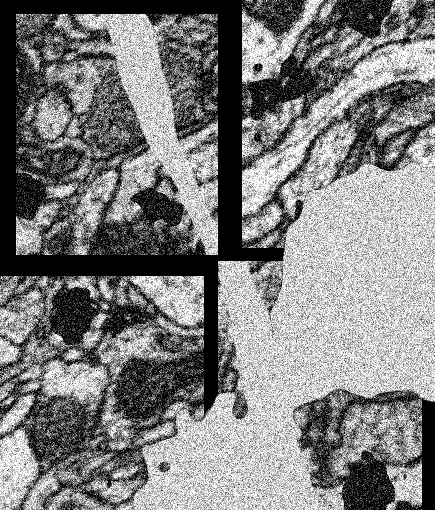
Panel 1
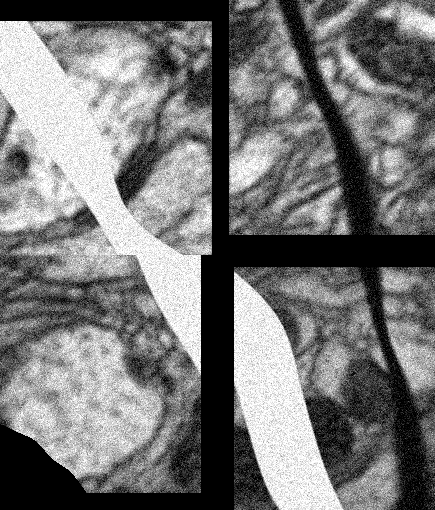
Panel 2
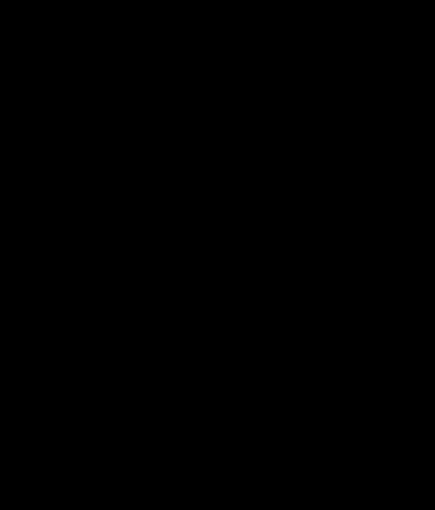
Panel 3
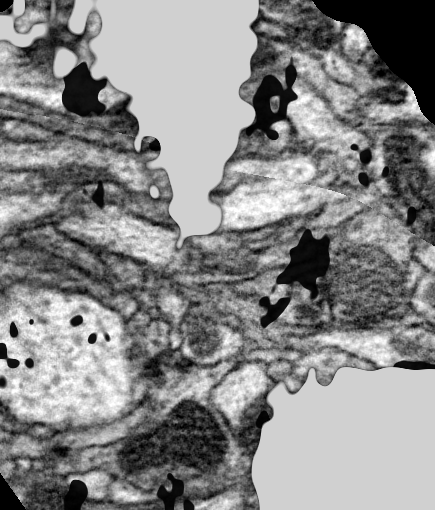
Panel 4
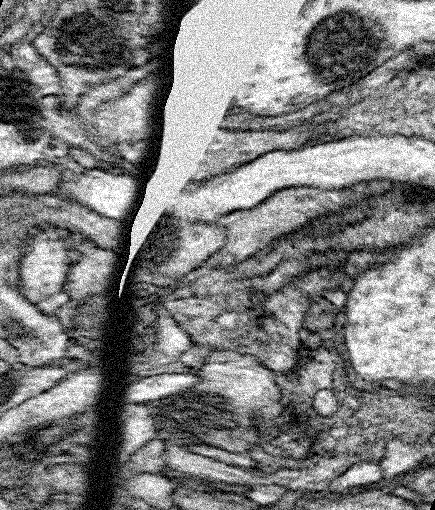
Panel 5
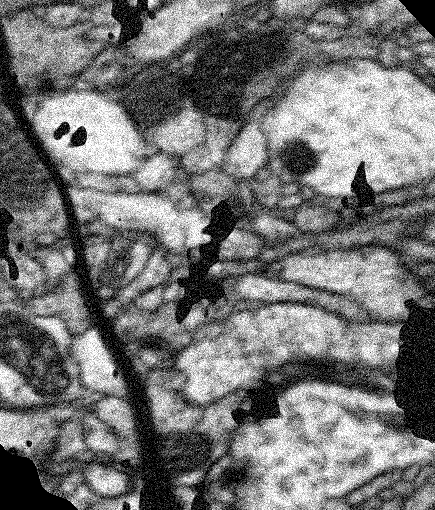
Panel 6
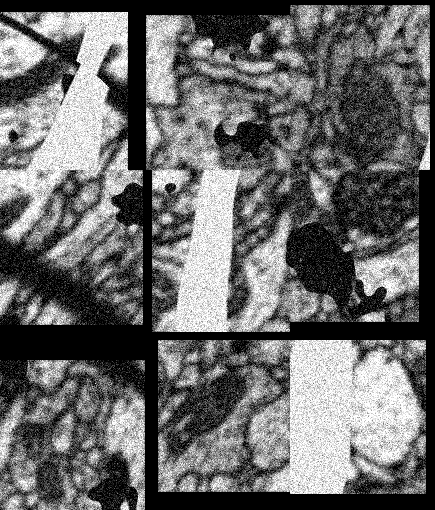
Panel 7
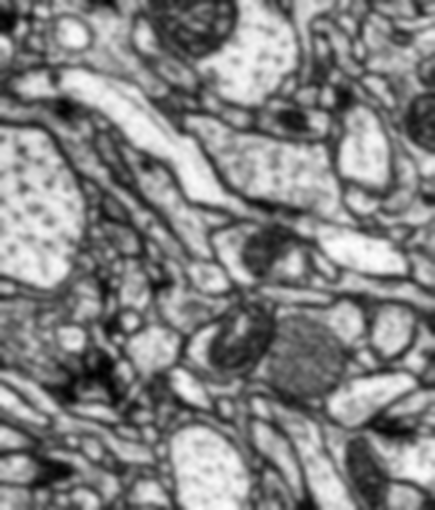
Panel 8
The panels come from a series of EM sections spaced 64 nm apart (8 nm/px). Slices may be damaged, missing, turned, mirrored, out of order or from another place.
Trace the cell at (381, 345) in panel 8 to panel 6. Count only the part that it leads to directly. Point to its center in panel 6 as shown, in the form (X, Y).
(24, 273)

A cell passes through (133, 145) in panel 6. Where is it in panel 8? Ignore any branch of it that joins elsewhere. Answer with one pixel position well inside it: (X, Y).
(212, 485)

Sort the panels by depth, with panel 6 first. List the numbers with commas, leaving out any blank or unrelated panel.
6, 7, 2, 4, 1, 5, 8

